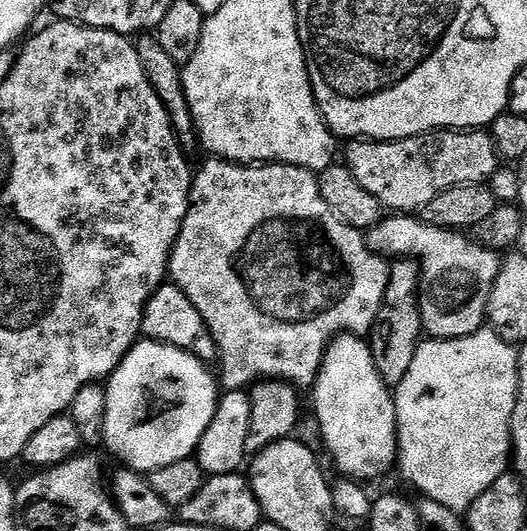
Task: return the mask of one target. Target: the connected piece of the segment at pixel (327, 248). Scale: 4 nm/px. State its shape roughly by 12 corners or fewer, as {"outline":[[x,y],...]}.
{"outline":[[196,168],[168,278],[225,391],[312,388],[390,264],[314,172]]}

